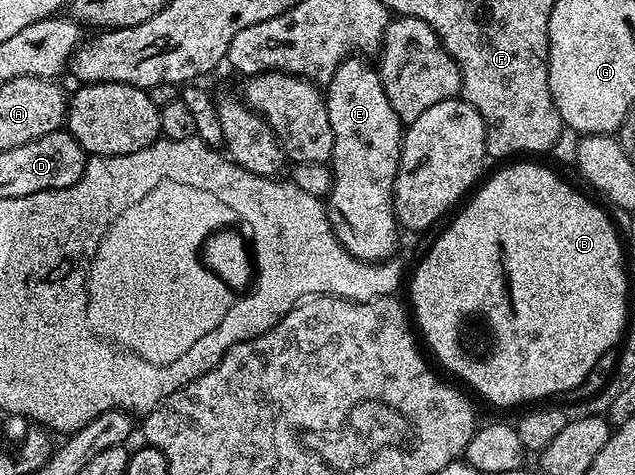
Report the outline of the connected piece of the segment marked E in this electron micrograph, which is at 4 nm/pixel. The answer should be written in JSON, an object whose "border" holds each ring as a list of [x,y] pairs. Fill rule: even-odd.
{"border":[[[358,55],[347,57],[337,66],[330,84],[325,88],[329,126],[333,126],[333,154],[329,161],[331,169],[331,189],[325,197],[327,217],[333,226],[333,234],[345,246],[349,254],[358,260],[368,260],[378,264],[381,260],[390,260],[396,255],[401,229],[395,218],[395,179],[397,166],[401,158],[405,125],[397,118],[389,98],[385,98],[383,83],[378,71],[366,64],[366,59]]]}

